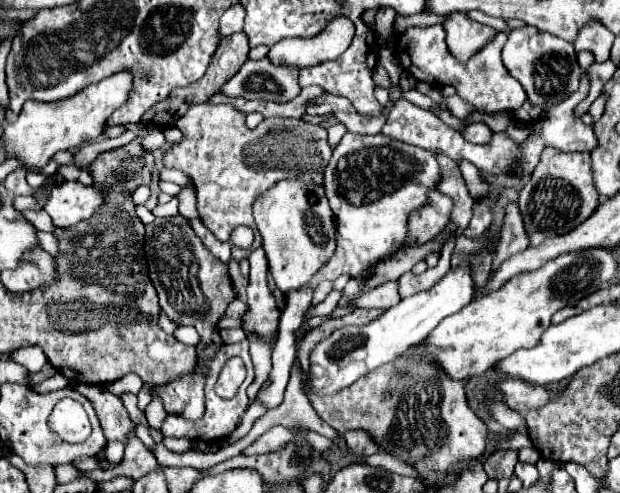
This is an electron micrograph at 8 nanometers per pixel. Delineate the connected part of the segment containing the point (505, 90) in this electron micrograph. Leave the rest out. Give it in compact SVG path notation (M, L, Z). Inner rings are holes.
M442 24L406 28L406 32L402 32L396 38L396 56L398 56L400 64L404 66L404 70L406 70L406 54L408 54L408 58L410 58L408 70L416 80L428 82L432 86L450 84L456 88L456 94L460 98L474 104L480 112L498 112L498 110L512 110L514 112L526 102L526 92L524 92L522 84L518 80L514 80L504 70L504 64L500 60L500 50L506 40L492 40L482 50L478 50L478 54L474 54L474 58L470 58L468 62L458 62L448 52L445 35ZM422 60L426 66L432 66L432 68L426 68L426 66L416 68L416 66L422 66Z

